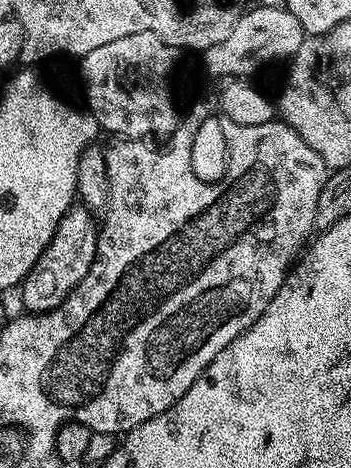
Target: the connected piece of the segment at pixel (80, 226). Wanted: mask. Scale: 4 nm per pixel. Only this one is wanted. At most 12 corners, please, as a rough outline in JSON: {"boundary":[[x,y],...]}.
{"boundary":[[62,216],[18,287],[27,313],[58,309],[94,264],[98,222]]}

